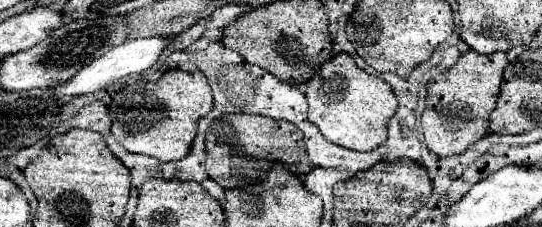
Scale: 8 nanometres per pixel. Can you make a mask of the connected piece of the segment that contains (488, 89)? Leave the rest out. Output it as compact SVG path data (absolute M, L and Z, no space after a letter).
M467 51L451 69L439 73L427 83L423 133L425 143L433 153L437 153L439 157L449 157L465 151L477 139L487 135L489 113L495 109L505 65L505 53L479 55L475 51Z

